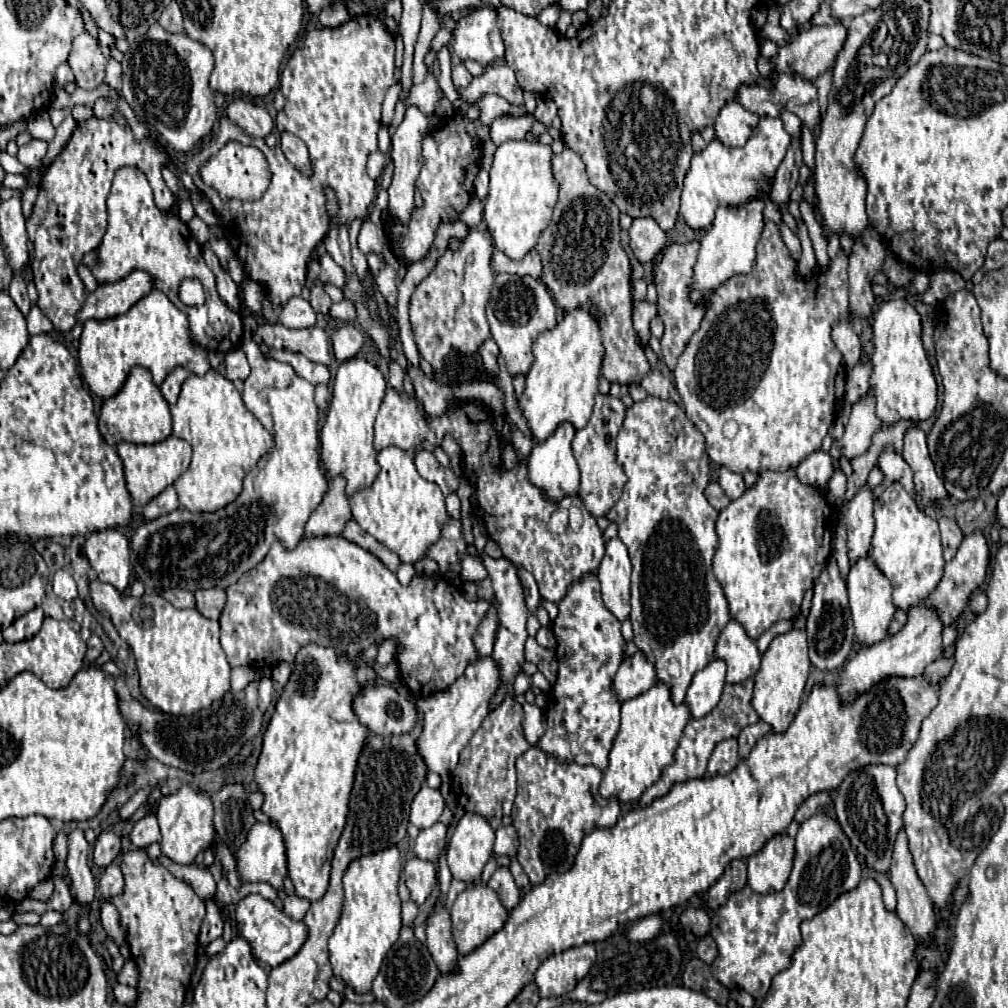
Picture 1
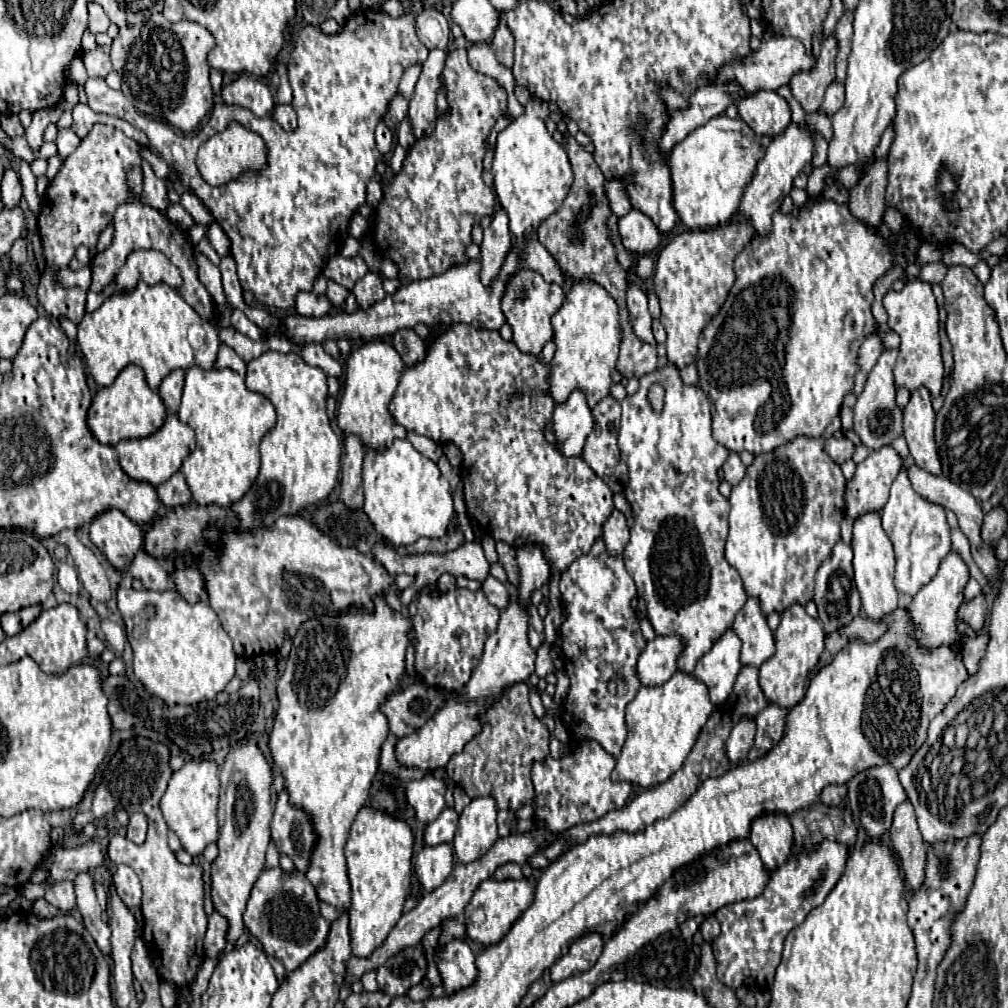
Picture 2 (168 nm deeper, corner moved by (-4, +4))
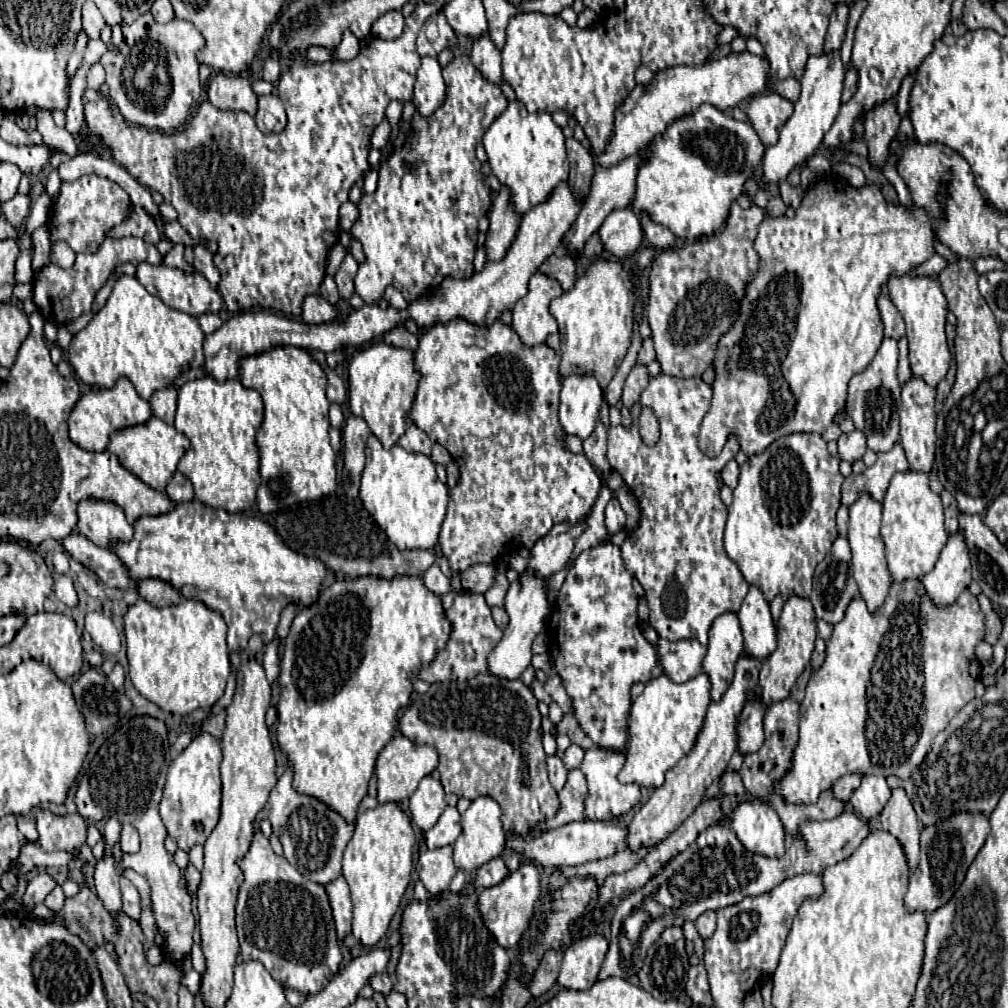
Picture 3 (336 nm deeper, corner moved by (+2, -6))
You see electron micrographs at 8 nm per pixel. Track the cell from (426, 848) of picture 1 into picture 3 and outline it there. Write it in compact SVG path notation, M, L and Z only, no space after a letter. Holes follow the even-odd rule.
M447 807L439 821L425 833L425 841L429 849L437 849L443 845L451 845L461 833L461 815L457 807Z

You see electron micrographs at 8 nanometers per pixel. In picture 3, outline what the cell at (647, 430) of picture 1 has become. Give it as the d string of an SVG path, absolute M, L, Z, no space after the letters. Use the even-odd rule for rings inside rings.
M659 375L659 377L653 377L653 379L649 379L649 385L647 385L647 389L641 393L641 399L639 399L639 403L635 403L633 405L633 409L631 409L631 417L633 417L633 427L631 429L625 429L623 425L617 425L617 427L609 427L609 443L607 443L607 447L609 447L609 451L607 451L607 459L609 459L609 463L611 463L611 467L615 469L615 471L619 471L621 473L621 477L625 479L625 483L627 483L627 487L635 493L635 497L639 499L639 507L641 507L641 519L639 519L639 527L623 541L623 545L621 545L621 553L623 553L623 561L625 561L625 565L627 565L627 569L631 571L631 575L633 577L637 577L639 579L639 583L643 585L643 589L645 589L645 599L647 599L647 603L649 603L649 623L655 627L655 631L659 633L659 637L661 639L667 639L667 641L681 641L681 639L697 639L701 645L707 645L707 631L709 631L709 627L711 627L711 621L719 615L719 613L725 613L727 609L731 609L731 611L737 611L739 609L739 605L743 603L743 599L745 599L745 595L747 595L747 591L749 591L749 583L745 581L745 577L743 577L743 573L739 571L739 567L737 567L737 563L733 561L733 559L729 559L729 555L727 555L727 551L725 551L725 547L723 547L723 527L725 527L725 521L727 521L727 507L725 507L725 503L721 501L721 497L719 497L719 483L717 483L717 471L721 471L735 455L737 455L737 451L739 451L739 441L737 441L737 437L729 437L729 441L725 443L725 447L723 447L723 451L721 451L721 455L719 457L715 457L715 459L709 459L705 453L701 453L699 451L699 447L697 447L697 433L699 433L699 425L701 425L701 419L703 419L703 415L707 413L707 409L709 409L709 403L711 403L711 397L713 397L713 389L711 389L711 385L707 385L701 377L693 377L693 379L679 379L679 377L671 377L671 375ZM643 407L649 407L651 411L653 411L653 415L657 417L657 421L659 421L659 427L661 427L661 437L659 437L659 441L655 443L655 445L645 445L643 441L641 441L641 435L639 435L639 413L641 413L641 409Z

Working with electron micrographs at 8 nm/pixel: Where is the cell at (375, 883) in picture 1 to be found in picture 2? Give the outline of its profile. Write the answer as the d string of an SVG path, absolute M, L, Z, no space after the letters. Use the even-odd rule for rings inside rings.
M365 807L359 811L345 845L347 875L351 881L349 935L353 957L371 957L403 915L403 905L411 891L411 855L413 833L405 821L385 819L385 815L365 811Z

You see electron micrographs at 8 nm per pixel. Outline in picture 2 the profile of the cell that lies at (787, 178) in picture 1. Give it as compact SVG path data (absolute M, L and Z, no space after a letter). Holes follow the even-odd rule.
M833 35L825 37L817 57L817 67L813 67L813 71L799 71L791 79L791 93L801 103L805 113L815 113L821 107L823 93L835 79L835 53L837 45Z

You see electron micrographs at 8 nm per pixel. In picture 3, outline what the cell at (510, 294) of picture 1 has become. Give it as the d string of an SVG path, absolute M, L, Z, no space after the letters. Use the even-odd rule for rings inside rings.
M537 271L529 279L529 293L521 297L513 307L513 329L519 333L523 343L541 345L557 331L557 321L549 313L551 299L563 293L557 279Z

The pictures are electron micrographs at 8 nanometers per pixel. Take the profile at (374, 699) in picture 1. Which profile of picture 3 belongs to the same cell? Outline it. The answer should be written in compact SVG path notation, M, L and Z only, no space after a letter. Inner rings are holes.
M481 673L481 675L475 675L473 679L467 679L465 687L463 687L463 681L453 681L453 683L433 683L431 689L421 695L417 699L417 703L411 703L405 713L401 715L401 721L399 721L399 729L401 733L411 739L413 743L419 743L419 745L431 745L435 747L435 751L439 753L439 773L441 773L441 783L445 787L445 793L455 793L457 797L465 797L465 799L477 799L481 795L489 795L493 797L499 805L501 805L501 811L503 811L503 827L507 833L517 833L517 835L527 835L527 833L533 833L535 831L535 825L537 823L543 823L551 817L555 817L557 809L559 809L559 797L557 797L557 791L551 787L549 779L547 779L547 765L545 765L545 751L543 751L543 745L541 745L541 713L537 709L537 699L535 695L531 693L531 689L527 685L523 685L523 681L509 681L509 679L501 679L501 677L495 677L491 673ZM513 733L521 733L517 737L517 743L513 741Z

